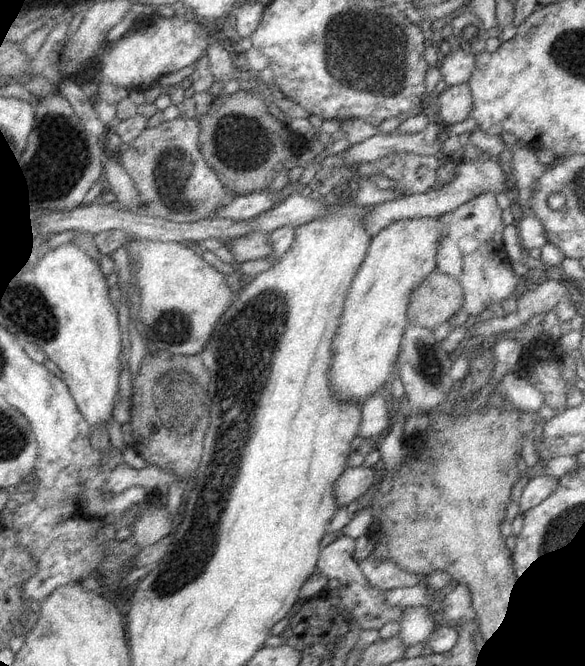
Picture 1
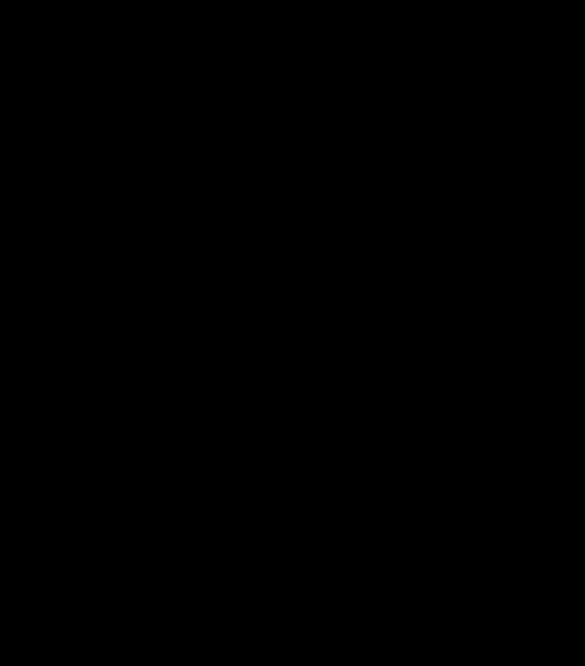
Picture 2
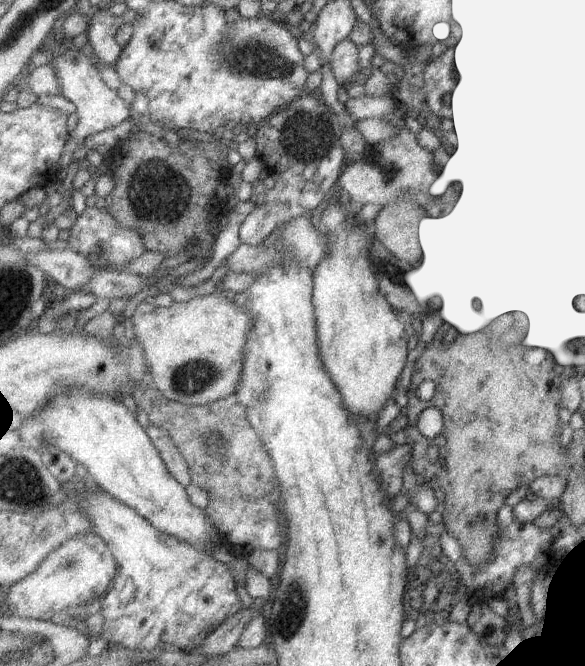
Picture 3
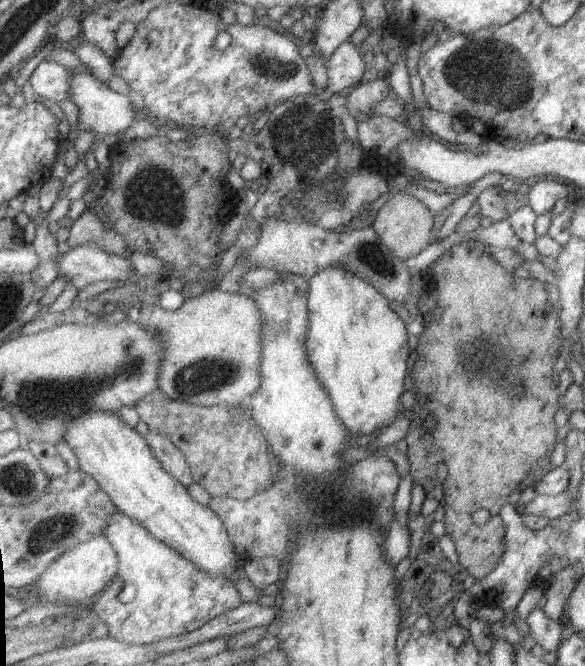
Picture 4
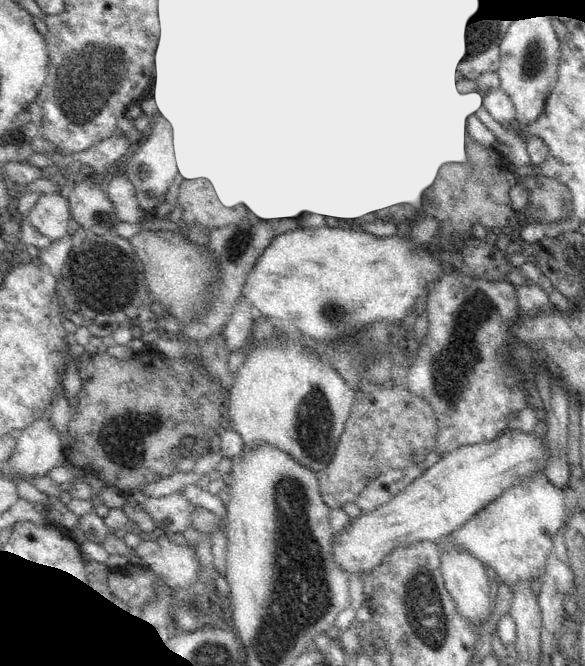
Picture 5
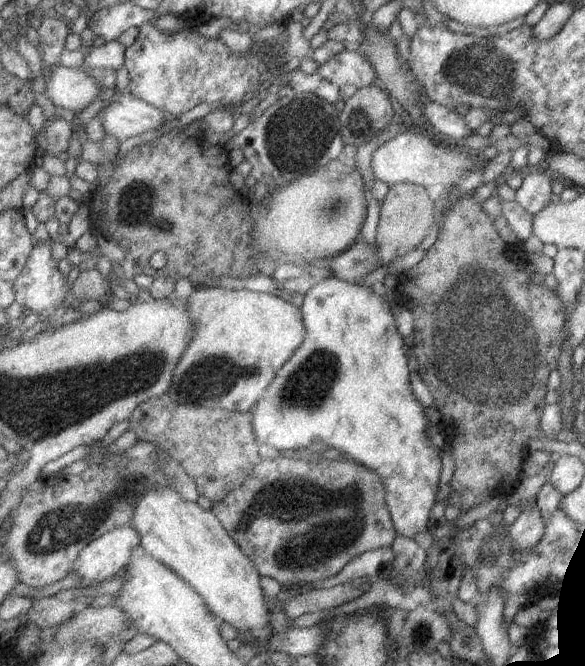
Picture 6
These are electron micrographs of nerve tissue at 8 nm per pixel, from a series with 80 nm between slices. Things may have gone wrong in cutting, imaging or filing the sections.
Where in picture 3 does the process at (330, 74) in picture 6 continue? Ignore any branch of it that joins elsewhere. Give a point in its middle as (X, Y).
(343, 61)

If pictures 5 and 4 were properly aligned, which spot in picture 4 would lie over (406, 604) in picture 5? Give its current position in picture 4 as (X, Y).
(58, 510)

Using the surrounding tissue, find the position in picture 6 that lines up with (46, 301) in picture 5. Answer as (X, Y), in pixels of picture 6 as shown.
(262, 86)

